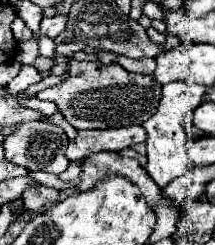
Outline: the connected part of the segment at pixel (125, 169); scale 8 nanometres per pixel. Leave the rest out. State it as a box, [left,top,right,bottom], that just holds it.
[72,152,170,208]

